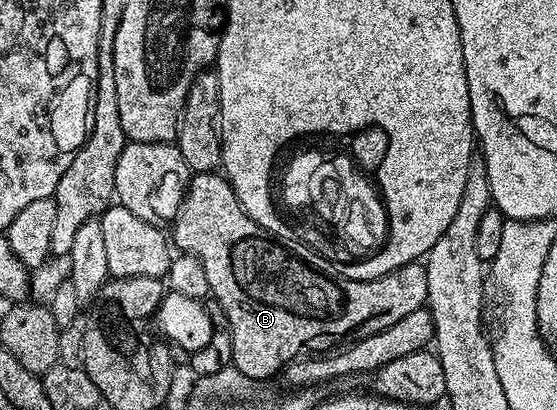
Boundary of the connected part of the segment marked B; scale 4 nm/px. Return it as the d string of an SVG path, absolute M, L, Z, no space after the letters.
M199 172L190 179L189 187L185 190L183 202L177 211L177 217L173 219L171 231L173 231L173 236L171 232L172 243L176 247L178 244L181 247L178 249L182 253L194 256L203 266L203 270L207 270L207 282L209 283L209 291L212 299L217 300L223 310L223 314L227 314L229 333L231 334L231 346L233 347L232 367L239 369L251 382L265 380L268 376L275 375L276 372L278 375L286 364L290 364L292 360L298 359L302 354L308 353L305 352L308 348L317 348L313 350L333 350L338 346L344 346L350 343L351 336L348 336L348 332L354 332L352 335L358 340L367 338L371 334L375 334L379 330L383 330L387 326L399 322L399 318L407 318L407 314L426 307L429 299L429 295L427 294L427 274L425 273L424 263L421 262L404 264L374 280L346 280L344 278L334 278L332 275L329 277L325 272L316 272L311 265L304 264L297 256L292 256L285 249L288 247L282 241L270 236L264 228L261 228L248 216L235 194L235 190L229 185L228 180L225 179L224 175L218 174L217 172Z

